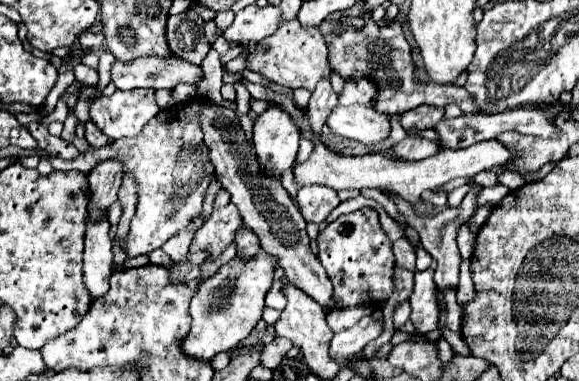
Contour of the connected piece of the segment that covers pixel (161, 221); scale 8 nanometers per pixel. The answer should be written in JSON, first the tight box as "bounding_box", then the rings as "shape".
{"bounding_box":[48,97,214,257],"shape":[[[202,97],[162,109],[154,119],[150,119],[150,123],[142,129],[142,133],[132,139],[118,139],[100,149],[90,149],[88,153],[80,155],[74,161],[64,161],[55,156],[48,157],[48,161],[52,163],[52,167],[56,171],[77,170],[82,173],[88,173],[96,165],[98,159],[102,159],[102,161],[118,159],[124,165],[124,173],[134,175],[134,179],[138,183],[138,207],[136,207],[136,215],[134,215],[132,223],[130,223],[130,235],[124,241],[124,249],[126,249],[128,257],[136,257],[142,253],[150,255],[154,249],[162,247],[170,237],[174,237],[180,229],[188,227],[190,221],[194,221],[196,217],[202,215],[204,195],[214,177],[214,165],[210,165],[210,155],[206,155],[202,127],[198,127],[198,111],[202,111]]]}

